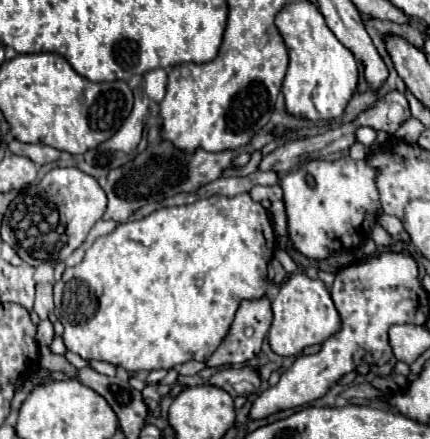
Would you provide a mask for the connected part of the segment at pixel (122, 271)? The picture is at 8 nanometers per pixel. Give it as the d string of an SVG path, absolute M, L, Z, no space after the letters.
M239 193L235 197L223 197L223 195L211 195L209 199L199 199L191 205L181 205L181 207L163 207L159 211L153 211L151 215L143 217L141 221L127 221L117 225L111 233L97 237L95 243L85 251L83 261L75 265L73 269L65 269L63 281L58 281L53 288L54 306L57 319L63 323L63 339L69 351L81 355L83 359L97 359L97 361L107 361L117 367L125 367L127 371L135 373L141 369L153 371L153 369L173 369L177 365L183 365L185 361L205 361L217 345L223 341L227 335L237 305L241 299L257 299L263 297L267 291L267 265L273 257L275 251L275 233L273 233L273 245L271 245L271 221L267 211L263 209L261 203L253 201L249 193Z

